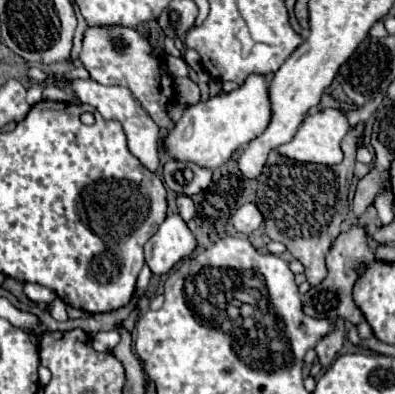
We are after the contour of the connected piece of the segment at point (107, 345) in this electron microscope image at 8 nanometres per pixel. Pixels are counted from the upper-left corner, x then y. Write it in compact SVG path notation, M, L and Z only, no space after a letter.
M101 331L93 337L93 347L97 351L111 351L119 343L119 333L117 331Z

